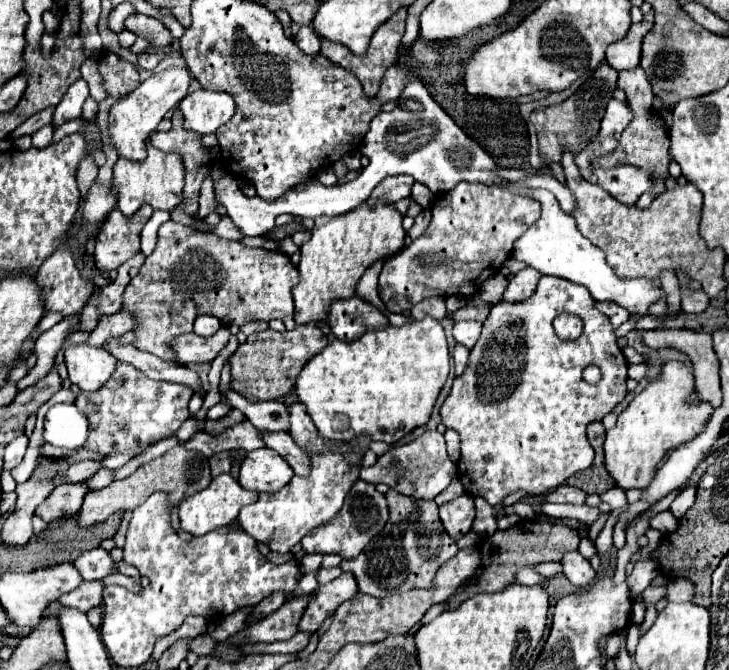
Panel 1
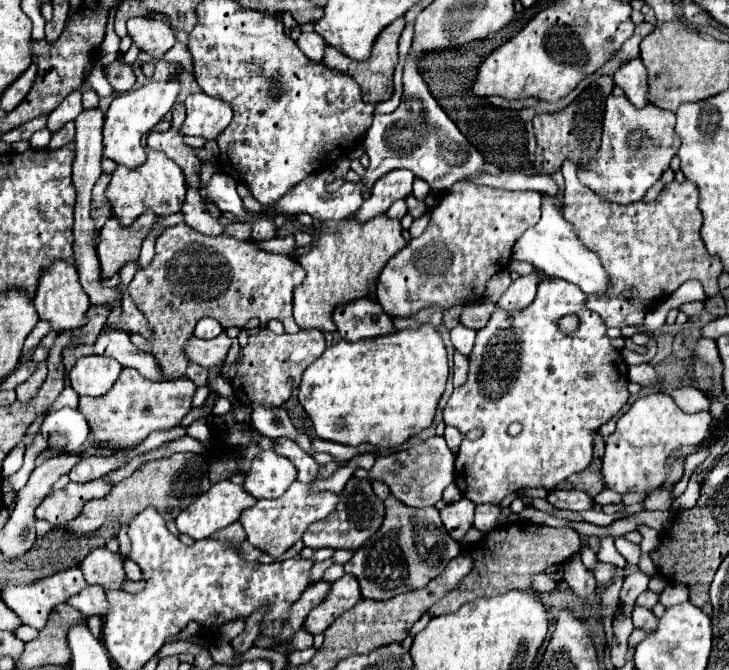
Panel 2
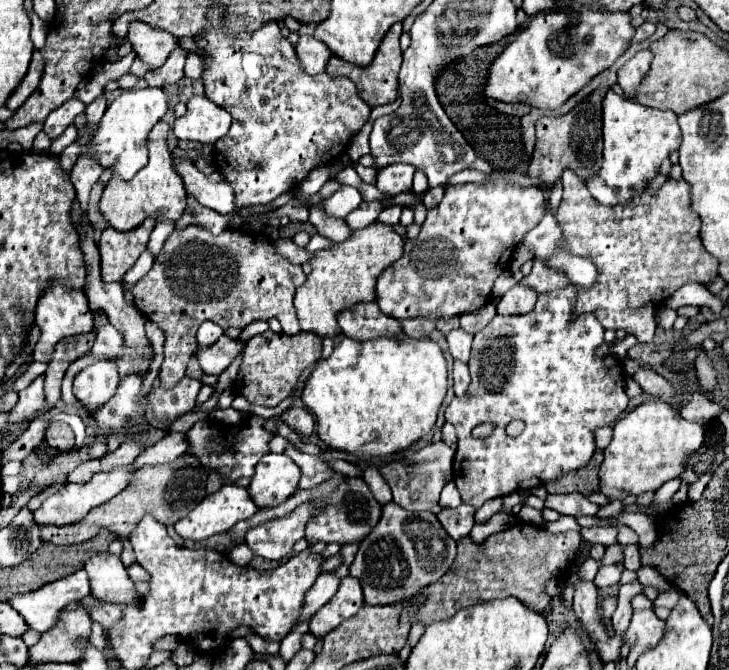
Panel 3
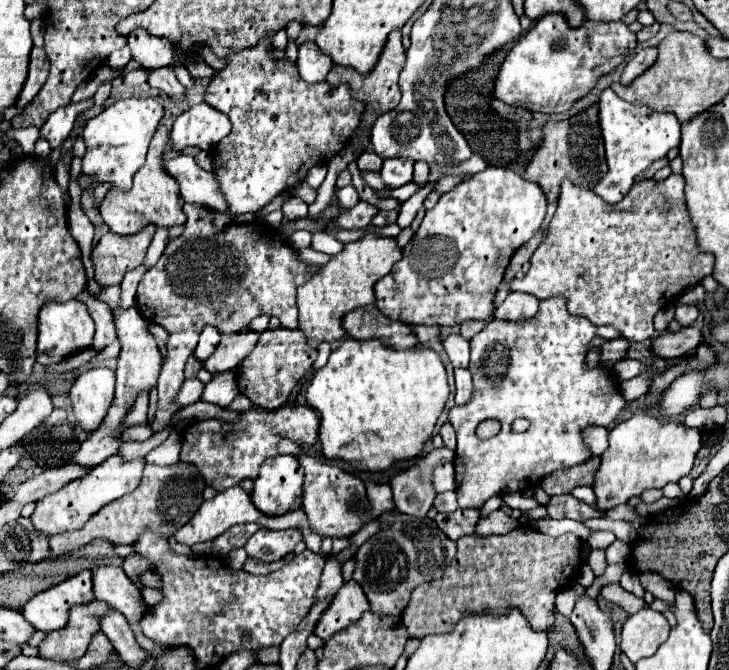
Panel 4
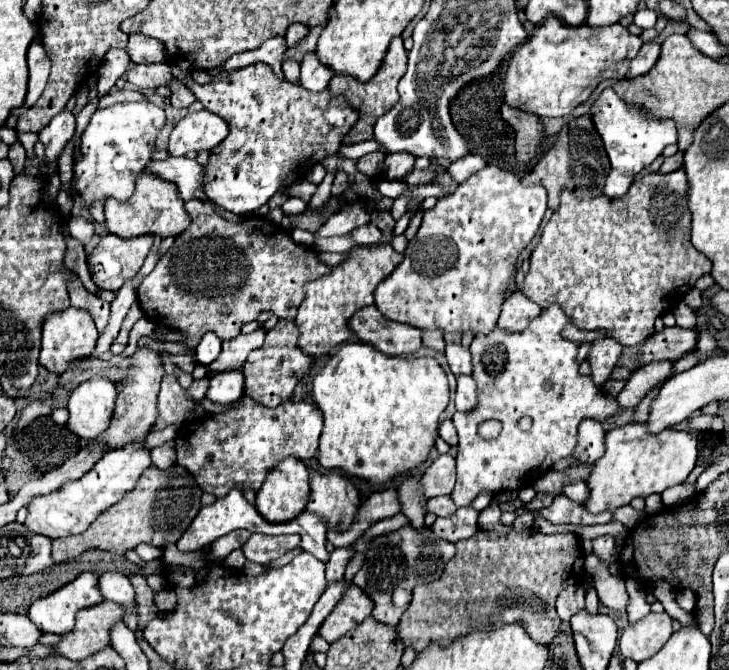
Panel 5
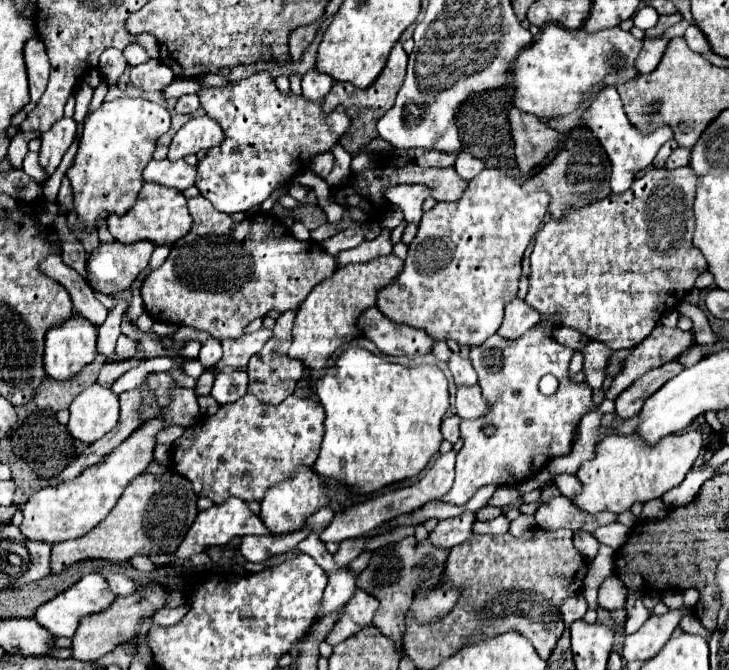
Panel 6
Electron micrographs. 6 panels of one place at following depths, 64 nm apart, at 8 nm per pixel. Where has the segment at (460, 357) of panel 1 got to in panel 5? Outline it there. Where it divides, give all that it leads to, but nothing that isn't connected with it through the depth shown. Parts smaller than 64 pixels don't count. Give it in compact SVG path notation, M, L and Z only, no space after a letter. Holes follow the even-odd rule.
M456 376L458 380L458 390L456 390L456 410L468 412L468 408L476 406L476 384L472 376Z

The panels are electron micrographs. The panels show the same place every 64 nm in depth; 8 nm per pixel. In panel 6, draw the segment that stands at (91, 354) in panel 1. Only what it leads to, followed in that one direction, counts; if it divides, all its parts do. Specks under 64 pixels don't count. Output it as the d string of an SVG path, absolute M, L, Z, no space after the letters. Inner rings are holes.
M94 382L72 400L68 430L84 444L92 444L116 426L118 412L118 396Z

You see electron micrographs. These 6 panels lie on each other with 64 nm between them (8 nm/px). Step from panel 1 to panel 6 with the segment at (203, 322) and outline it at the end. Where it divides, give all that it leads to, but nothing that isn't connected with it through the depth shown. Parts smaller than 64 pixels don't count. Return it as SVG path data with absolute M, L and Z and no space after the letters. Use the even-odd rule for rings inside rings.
M208 338L200 348L198 360L204 364L204 368L214 368L214 364L220 360L220 356L222 356L220 342L216 338Z

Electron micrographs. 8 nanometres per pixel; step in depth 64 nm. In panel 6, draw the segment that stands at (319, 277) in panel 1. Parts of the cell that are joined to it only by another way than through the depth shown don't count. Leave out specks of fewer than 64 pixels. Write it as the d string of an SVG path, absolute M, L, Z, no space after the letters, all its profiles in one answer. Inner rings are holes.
M388 254L378 256L370 262L340 266L330 278L316 284L296 312L292 332L294 340L288 354L300 358L304 366L312 368L318 374L318 370L326 366L326 360L332 356L334 350L338 350L346 340L358 336L358 330L354 326L356 318L362 310L376 306L376 292L388 286L396 278L400 268L402 260L396 254Z

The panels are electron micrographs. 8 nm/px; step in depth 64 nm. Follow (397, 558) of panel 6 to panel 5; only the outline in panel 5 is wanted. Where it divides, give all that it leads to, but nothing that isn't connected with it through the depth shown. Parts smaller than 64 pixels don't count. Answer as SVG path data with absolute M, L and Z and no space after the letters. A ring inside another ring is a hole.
M410 522L400 530L376 536L368 550L364 552L364 564L354 576L354 584L364 590L364 594L374 602L372 616L380 622L398 626L402 612L412 600L412 590L418 584L438 580L444 566L454 558L456 548L452 542L434 536L432 528L414 528Z

